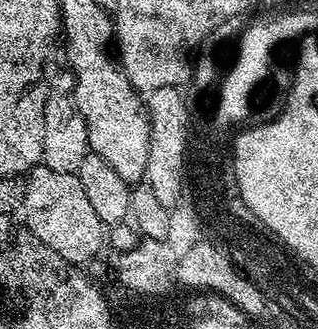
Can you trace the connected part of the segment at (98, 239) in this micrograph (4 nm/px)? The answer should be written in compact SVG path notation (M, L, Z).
M40 164L29 170L23 182L26 198L23 199L20 212L25 215L25 225L29 228L28 236L51 247L55 255L67 259L70 265L88 266L105 245L107 227L91 208L91 203L83 191L83 183L79 183L77 174L51 171L50 167Z

